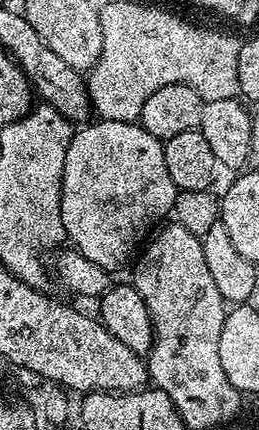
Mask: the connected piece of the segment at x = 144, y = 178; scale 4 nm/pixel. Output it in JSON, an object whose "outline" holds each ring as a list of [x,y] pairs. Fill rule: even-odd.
{"outline":[[[101,119],[98,122],[98,125],[89,123],[78,128],[69,141],[61,180],[61,218],[65,236],[72,248],[99,267],[116,271],[120,265],[130,264],[139,246],[154,232],[153,224],[161,220],[164,222],[164,217],[168,218],[172,214],[179,190],[175,183],[171,183],[171,175],[167,175],[167,163],[163,163],[165,147],[162,142],[156,141],[140,124],[131,121]]]}

